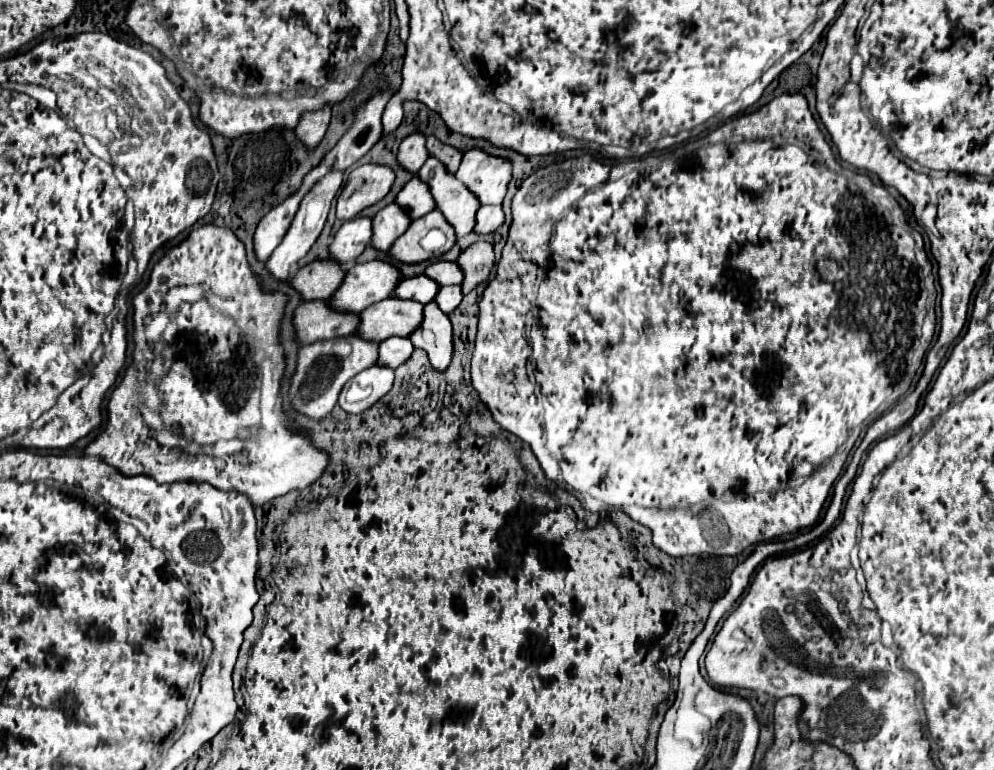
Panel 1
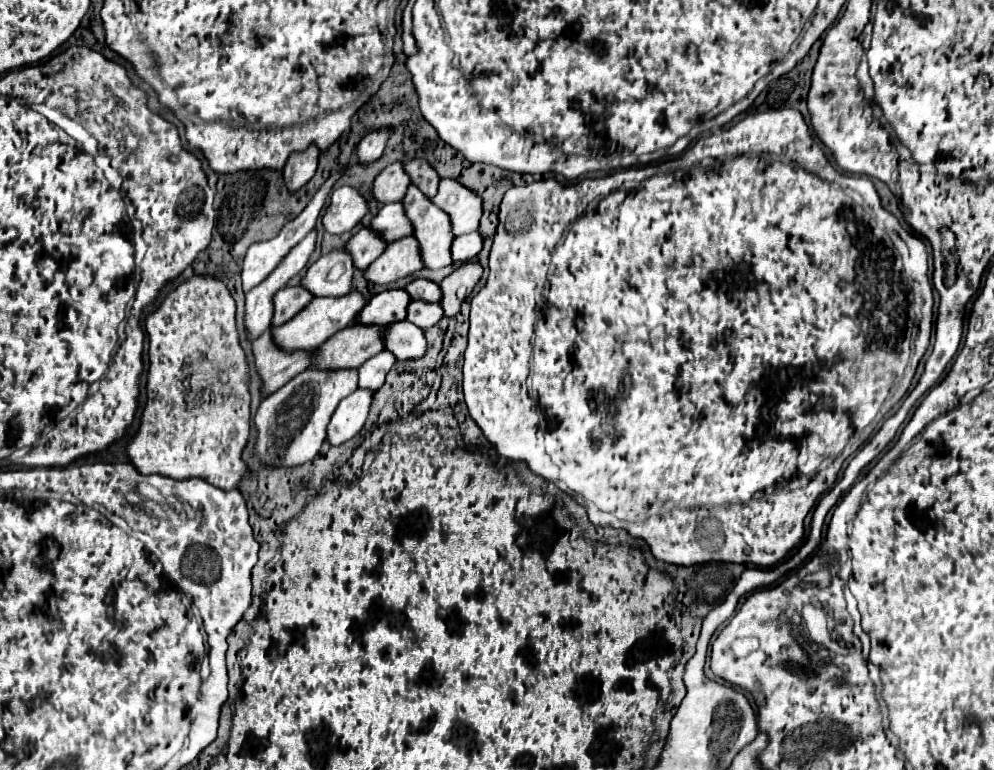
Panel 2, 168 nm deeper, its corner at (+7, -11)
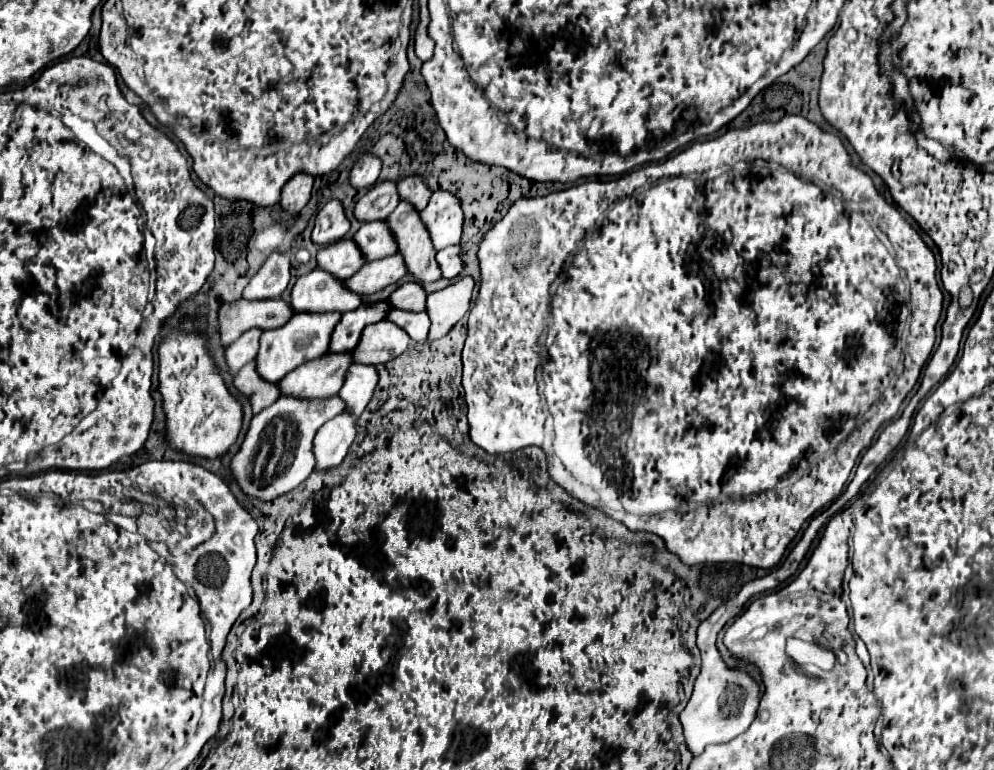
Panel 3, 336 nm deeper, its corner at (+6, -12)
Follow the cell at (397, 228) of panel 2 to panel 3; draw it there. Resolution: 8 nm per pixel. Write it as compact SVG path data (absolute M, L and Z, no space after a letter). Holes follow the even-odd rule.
M385 219L363 223L355 233L355 243L359 243L367 261L383 259L385 255L393 255L397 251L397 239Z

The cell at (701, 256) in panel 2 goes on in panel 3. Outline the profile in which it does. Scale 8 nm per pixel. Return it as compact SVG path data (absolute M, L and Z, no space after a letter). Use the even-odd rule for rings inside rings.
M785 115L785 117L781 117L781 119L779 119L779 121L777 121L777 123L755 123L755 125L751 125L751 127L745 127L745 129L731 129L731 131L727 131L727 133L725 133L725 135L721 135L721 137L717 137L717 139L711 139L711 141L703 141L703 143L693 143L693 145L690 145L690 146L689 146L689 148L686 148L686 149L685 149L685 150L684 150L684 151L682 151L682 152L680 152L680 153L678 153L678 154L676 154L676 155L674 155L674 156L673 156L673 157L672 157L672 156L671 156L671 157L669 157L669 158L667 158L667 159L666 159L666 160L665 160L665 161L663 161L663 162L661 162L661 163L660 163L660 162L654 162L654 163L650 163L650 164L647 164L647 165L645 165L645 166L642 166L642 167L640 167L640 168L637 168L637 169L634 169L634 170L632 170L632 171L631 171L631 172L630 172L630 173L626 173L626 174L624 174L624 175L622 175L622 177L620 177L620 178L619 178L619 179L615 179L615 180L611 180L611 181L599 181L599 180L594 180L594 181L589 181L589 180L588 180L588 181L585 181L585 182L584 182L584 183L581 183L581 185L577 185L577 187L571 187L571 189L565 189L565 191L555 191L555 193L549 193L549 195L545 195L545 197L521 197L521 199L519 199L519 201L515 201L515 203L513 203L513 205L511 205L511 207L509 207L509 211L507 211L507 215L505 215L505 217L503 217L503 219L501 219L501 221L497 221L497 223L495 223L495 227L493 227L493 229L491 229L491 231L489 231L489 233L487 233L487 235L485 235L485 239L483 239L483 243L481 243L481 247L479 247L479 261L481 261L481 287L479 287L479 295L477 295L477 301L475 301L475 307L473 307L473 309L471 309L471 313L469 313L469 323L467 323L467 341L465 341L465 349L463 349L463 389L465 389L465 401L467 401L467 421L469 421L469 435L471 435L471 441L473 441L473 443L475 443L475 445L479 445L479 447L481 447L481 449L485 449L485 451L487 451L487 453L491 453L491 455L499 455L499 453L515 453L515 451L519 451L519 449L523 449L523 447L529 447L529 445L537 445L537 447L541 447L541 449L543 449L543 451L544 451L544 452L545 452L545 454L546 454L546 457L547 457L547 465L549 465L549 477L551 477L551 479L555 479L555 483L557 483L557 484L558 484L558 485L561 485L561 487L563 487L563 489L565 489L565 491L567 491L567 493L571 493L571 495L573 495L573 497L575 497L575 499L579 499L579 501L581 501L581 503L585 503L585 505L589 505L589 507L595 507L595 509L599 509L599 511L603 511L603 513L605 513L605 515L607 515L607 517L611 517L611 519L615 519L615 521L621 521L621 523L623 523L623 525L625 525L625 527L627 527L627 529L629 529L629 531L649 531L649 533L655 533L655 535L659 535L659 537L661 537L661 539L663 539L663 541L665 541L665 545L667 545L667 551L669 551L669 553L675 553L675 555L677 555L677 557L679 557L679 559L681 559L681 563L685 563L685 565L699 565L699 563L745 563L745 565L749 565L749 567L761 567L761 569L773 569L773 567L777 567L777 565L779 565L779 561L781 561L781 557L783 557L783 555L785 555L785 549L787 549L787 545L789 545L789 543L791 543L791 541L793 541L793 539L795 539L795 535L797 535L797 533L799 533L799 529L801 529L801 527L803 527L803 523L805 523L805 519L809 519L809 517L811 517L811 515L813 515L813 513L817 513L817 511L819 511L819 509L821 509L821 507L823 507L823 505L827 505L827 503L831 503L831 501L833 501L833 499L837 499L837 497L839 497L839 495L841 495L841 491L843 491L843 487L845 487L845 483L847 483L847 479L849 479L849 473L851 473L851 469L853 469L853 465L855 465L855 461L857 461L857 457L859 457L859 453L861 453L861 451L863 451L863 449L867 449L867 447L869 447L869 445L871 445L871 439L873 439L873 437L875 437L875 431L877 431L877 429L879 429L879 427L881 427L881 425L883 425L883 423L885 423L885 421L891 421L891 419L893 419L893 417L895 417L895 415L897 415L897 411L899 411L899 407L901 407L901 403L903 403L903 399L905 399L905 397L907 397L907 395L909 395L909 391L911 391L911 389L913 389L913 385L915 385L915 383L917 383L917 379L919 379L919 375L921 375L921 369L923 369L923 365L925 365L925 363L927 363L927 359L929 359L929 355L931 355L931 349L933 349L933 343L935 343L935 325L937 325L937 321L939 321L939 317L941 317L941 305L943 305L943 293L941 293L941 289L940 289L940 288L939 288L939 287L937 287L937 279L935 279L935 257L933 257L933 251L931 251L931 249L929 249L929 247L927 247L927 245L926 245L926 244L925 244L925 243L924 243L924 241L923 241L923 240L922 240L922 239L921 239L921 237L920 237L920 236L919 236L919 235L918 235L918 232L917 232L917 231L916 231L916 230L915 230L915 229L913 229L913 228L912 228L912 226L911 226L911 225L910 225L910 224L909 224L909 223L908 223L908 222L907 222L907 221L906 221L906 220L905 220L905 218L904 218L904 217L903 217L903 216L902 216L902 214L901 214L901 212L900 212L900 210L899 210L899 209L898 209L898 208L895 208L895 206L894 206L894 205L893 205L893 204L891 204L891 203L889 203L889 202L888 202L888 201L887 201L887 200L885 200L885 198L884 198L884 197L883 197L883 196L882 196L882 195L881 195L881 194L880 194L880 193L879 193L879 191L878 191L878 190L877 190L877 189L876 189L876 187L875 187L875 185L874 185L874 183L873 183L873 181L872 181L872 179L871 179L871 177L869 177L869 175L868 175L868 174L866 174L866 173L863 173L863 171L859 171L859 169L855 169L855 167L853 167L853 165L851 165L851 159L849 159L849 155L847 155L847 151L845 151L845 147L843 147L843 143L841 143L841 139L839 139L839 137L835 137L835 135L831 135L831 133L825 133L825 131L821 131L821 127L817 127L817 125L815 125L815 123L811 123L811 121L807 121L807 119L805 119L805 117L801 117L801 115ZM705 231L715 231L715 233L725 233L725 231L729 231L729 233L731 233L731 239L729 239L729 241L727 241L727 239L725 239L725 235L723 235L723 239L721 239L721 247L719 247L719 249L721 249L721 253L723 253L723 257L725 257L725 277L727 277L727 281L725 281L725 283L723 283L723 281L721 281L721 283L719 283L719 285L717 285L717 287L715 287L715 285L713 285L713 279L715 279L715 277L717 277L717 275L713 275L713 273L711 273L711 269L709 269L709 263L711 263L711 259L713 259L713 247L709 247L709 249L707 249L707 243L705 243L705 239L701 239L701 241L699 241L699 233L705 233ZM693 255L695 255L695 257L697 257L697 263L695 263L695 265L697 265L697 269L695 269L695 271L691 271L691 269L689 269L689 263L691 263L691 259L693 259ZM561 267L563 267L563 271L565 271L565 273L563 273L563 275L561 275L561 277L563 277L563 279L559 279L559 281L561 281L561 283L559 283L559 285L557 285L557 289L555 289L555 293L553 293L553 295L551 295L551 293L549 293L549 285L551 285L551 283L553 283L553 279L555 279L555 275L557 275L557 273L559 273L559 269L561 269ZM547 416L551 416L551 417L553 417L553 427L555 427L555 437L553 437L553 433L551 433L551 419L547 419Z

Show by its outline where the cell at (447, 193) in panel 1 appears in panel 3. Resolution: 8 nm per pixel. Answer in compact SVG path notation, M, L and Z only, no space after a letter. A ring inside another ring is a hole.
M401 201L399 207L387 217L387 221L399 239L399 251L407 263L409 273L415 275L415 279L421 283L437 281L441 277L441 269L435 261L437 251L431 243L431 235L425 223L419 217L419 211L411 203Z

